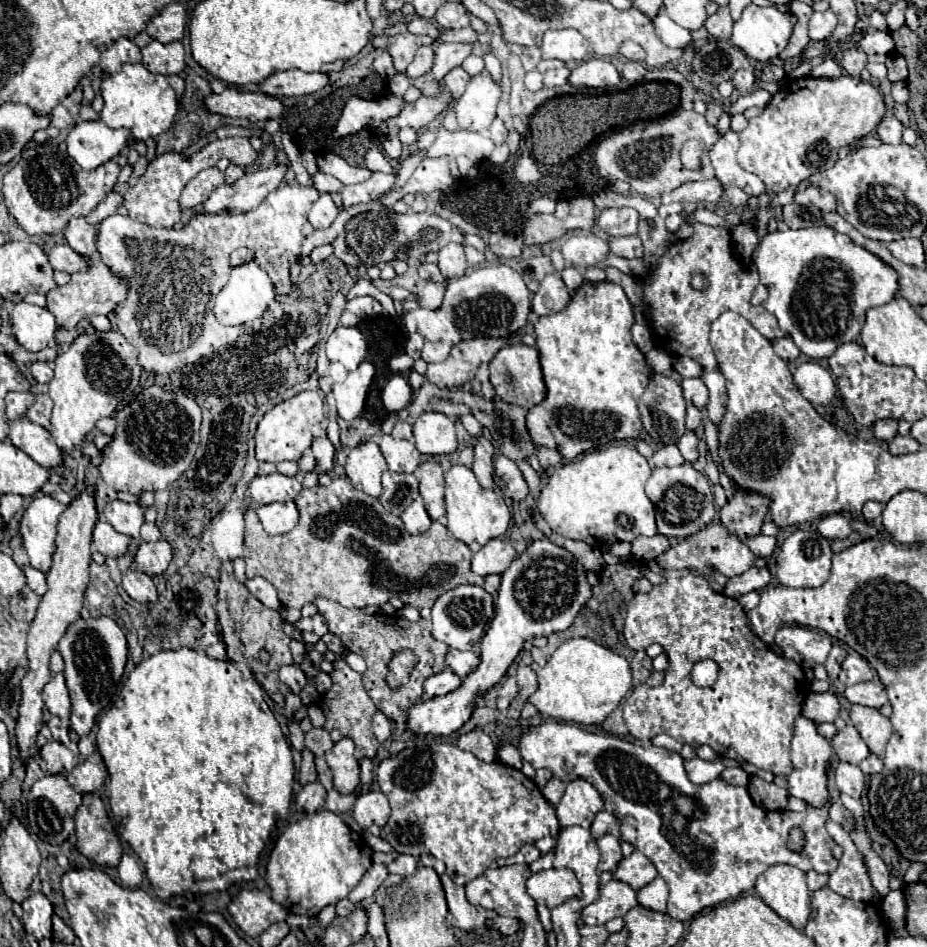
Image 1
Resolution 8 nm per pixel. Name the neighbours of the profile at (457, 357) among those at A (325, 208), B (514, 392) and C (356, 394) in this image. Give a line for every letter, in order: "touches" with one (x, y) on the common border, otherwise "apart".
A: apart
B: touches (497, 352)
C: apart

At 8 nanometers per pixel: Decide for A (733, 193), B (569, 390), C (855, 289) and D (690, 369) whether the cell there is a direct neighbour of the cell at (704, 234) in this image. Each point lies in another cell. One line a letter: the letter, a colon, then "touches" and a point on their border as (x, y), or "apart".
A: apart
B: touches (622, 289)
C: touches (775, 318)
D: touches (691, 358)

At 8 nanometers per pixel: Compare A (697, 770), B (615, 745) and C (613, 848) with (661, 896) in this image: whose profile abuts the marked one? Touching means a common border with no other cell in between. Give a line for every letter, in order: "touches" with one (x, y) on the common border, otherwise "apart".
A: apart
B: touches (668, 890)
C: apart

